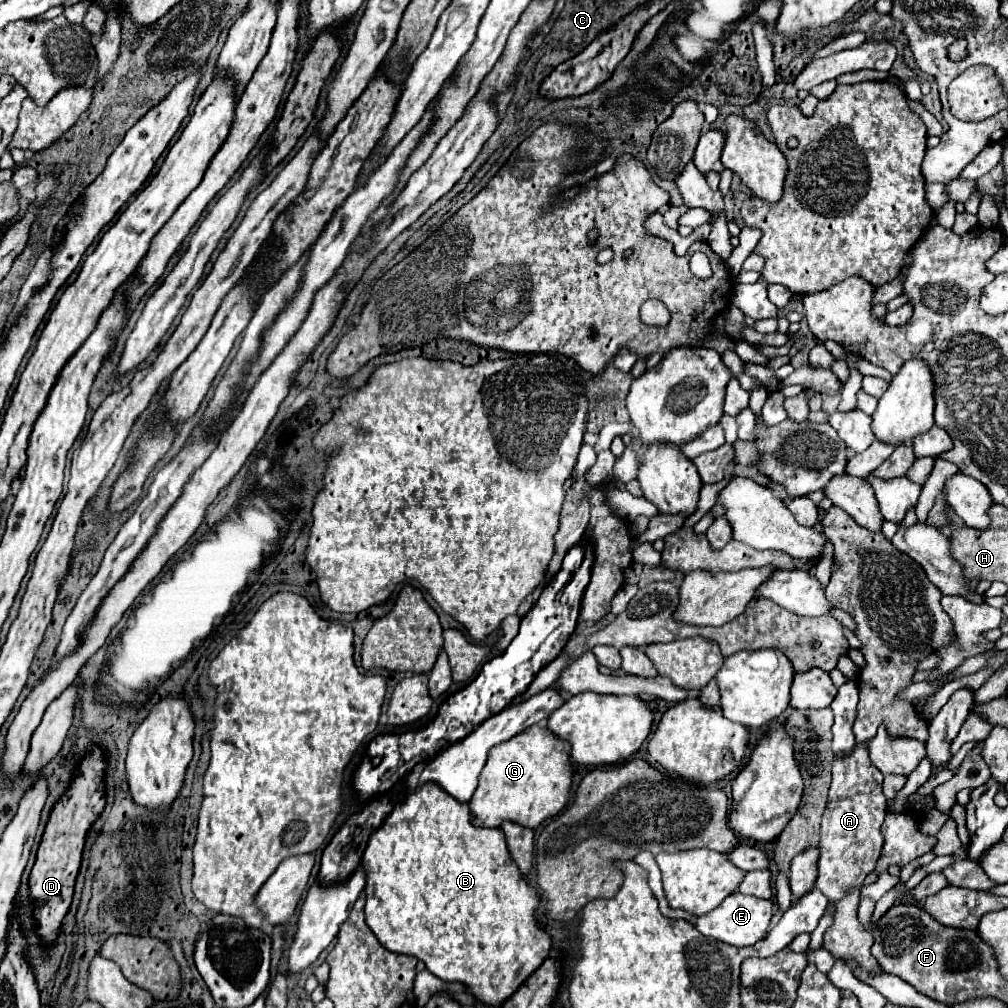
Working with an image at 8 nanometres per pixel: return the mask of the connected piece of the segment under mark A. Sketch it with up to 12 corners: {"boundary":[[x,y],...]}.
{"boundary":[[866,745],[834,761],[816,887],[860,889],[886,797]]}

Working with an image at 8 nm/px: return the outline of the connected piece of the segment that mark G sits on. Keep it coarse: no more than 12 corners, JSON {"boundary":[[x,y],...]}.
{"boundary":[[544,725],[490,751],[474,823],[534,829],[568,805],[570,743]]}

